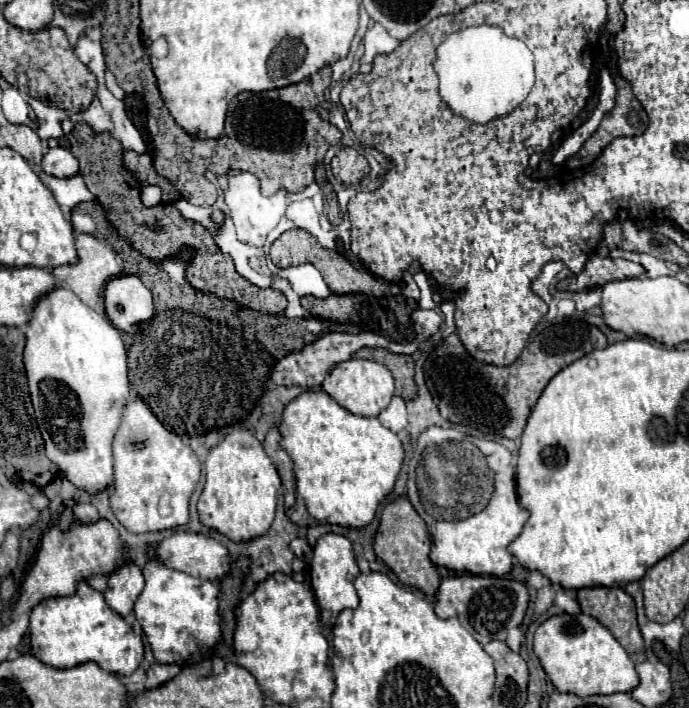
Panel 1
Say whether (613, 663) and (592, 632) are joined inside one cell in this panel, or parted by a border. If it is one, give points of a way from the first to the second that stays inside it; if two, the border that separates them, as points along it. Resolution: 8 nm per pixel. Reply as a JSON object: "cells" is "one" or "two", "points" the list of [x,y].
{"cells":"one","points":[[611,665],[596,656],[592,639]]}

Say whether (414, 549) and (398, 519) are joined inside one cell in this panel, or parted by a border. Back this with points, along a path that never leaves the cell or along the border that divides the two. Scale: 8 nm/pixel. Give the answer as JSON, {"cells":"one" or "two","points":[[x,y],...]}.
{"cells":"one","points":[[406,534]]}

